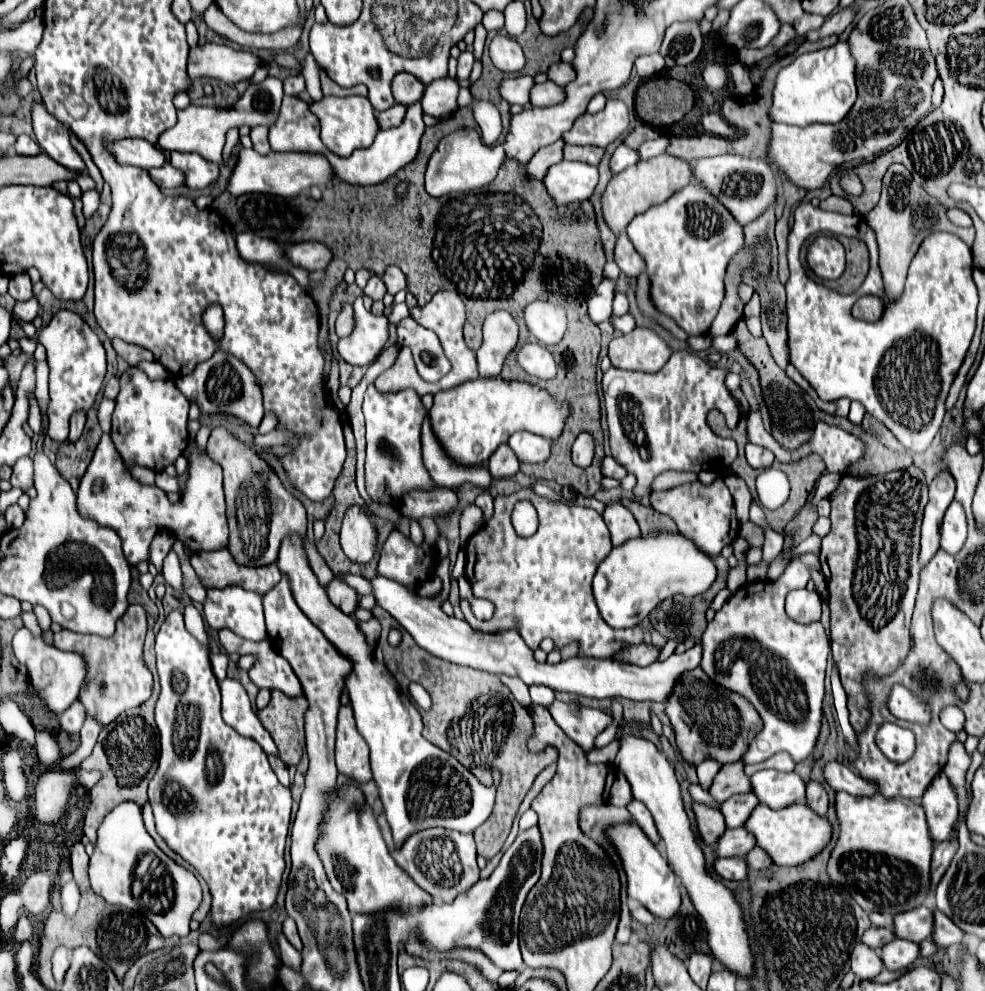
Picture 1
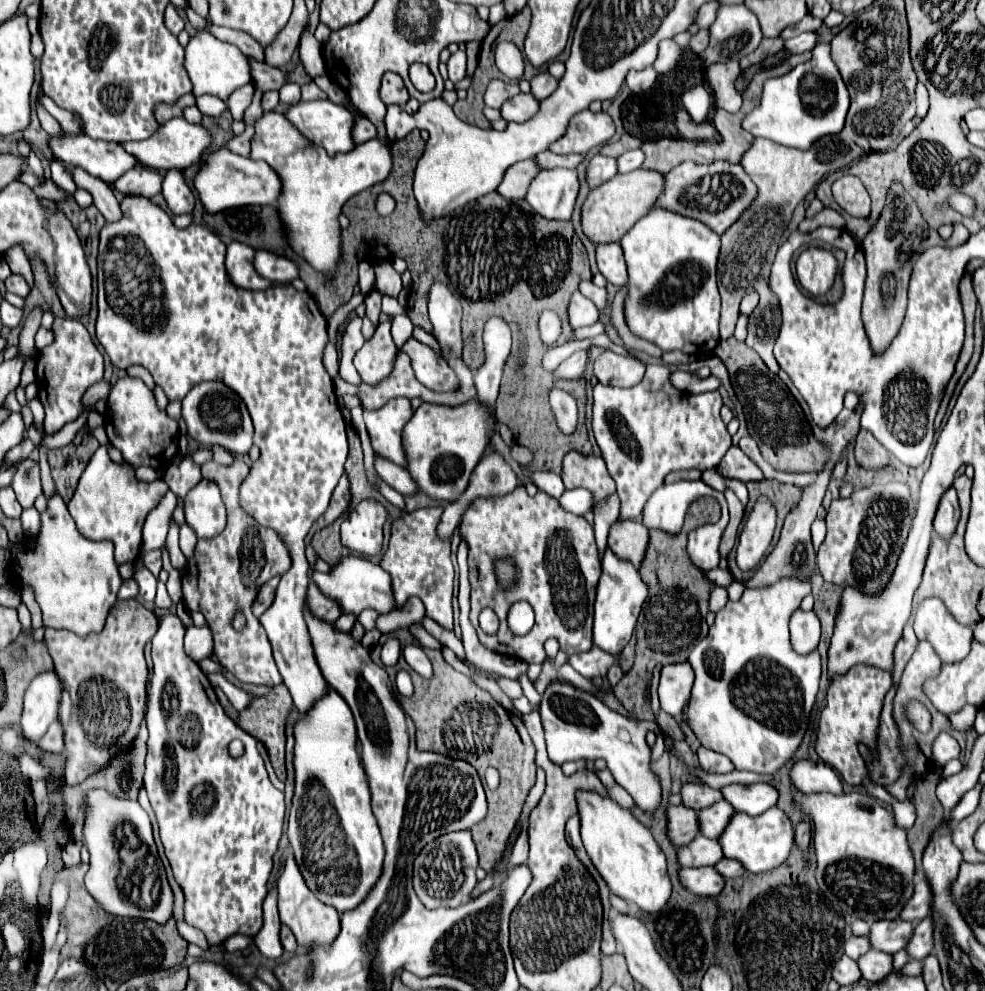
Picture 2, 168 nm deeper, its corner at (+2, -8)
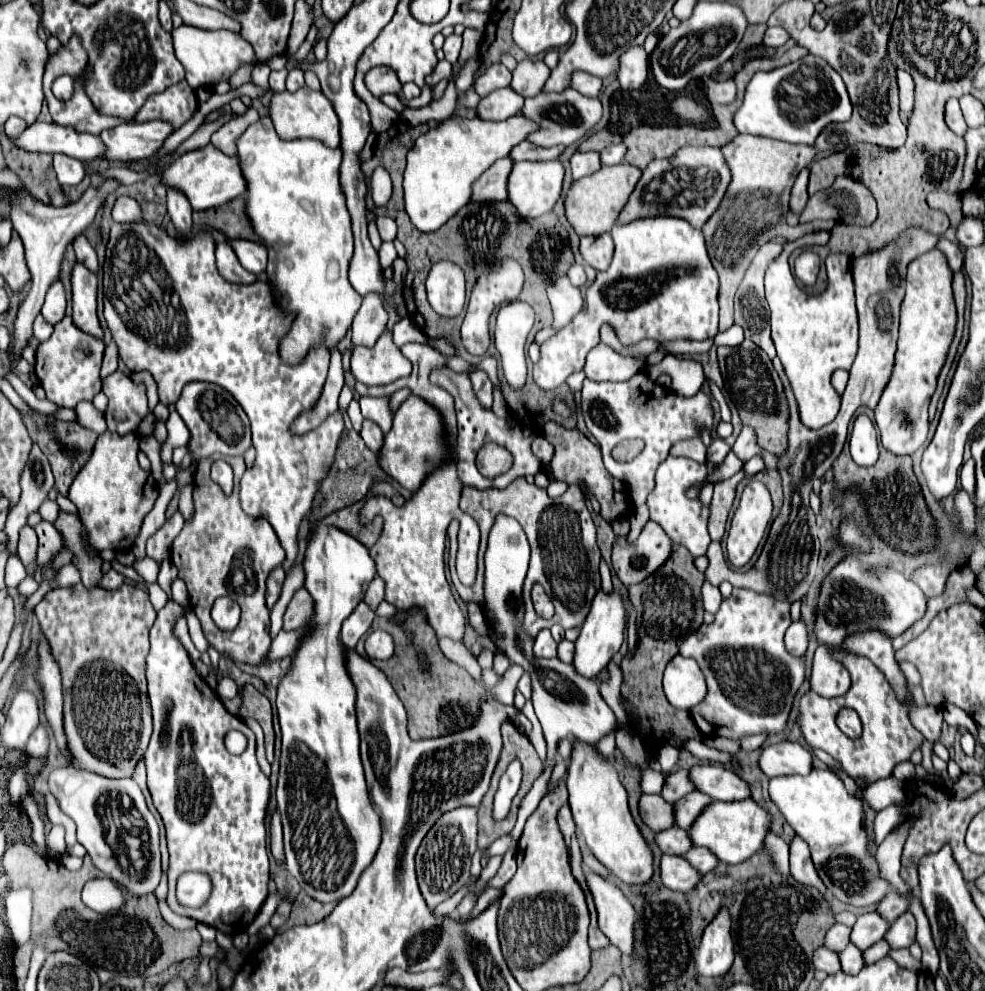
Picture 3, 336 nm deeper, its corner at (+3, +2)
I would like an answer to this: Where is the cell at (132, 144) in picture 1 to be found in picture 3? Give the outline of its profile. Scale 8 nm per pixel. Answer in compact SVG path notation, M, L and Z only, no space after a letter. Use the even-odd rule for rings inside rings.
M34 122L18 138L12 138L12 142L30 152L60 152L80 162L106 158L106 146L100 136L76 132L72 126L60 126L54 122Z

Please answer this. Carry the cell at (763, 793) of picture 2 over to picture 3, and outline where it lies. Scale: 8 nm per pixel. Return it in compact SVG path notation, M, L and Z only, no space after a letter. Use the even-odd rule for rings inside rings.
M700 764L690 770L690 778L696 784L696 790L708 794L714 800L738 802L750 798L748 782L724 766Z

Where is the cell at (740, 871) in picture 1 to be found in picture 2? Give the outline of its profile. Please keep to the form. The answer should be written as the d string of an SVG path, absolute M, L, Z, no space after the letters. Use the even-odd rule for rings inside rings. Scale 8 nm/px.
M681 868L679 882L687 892L695 896L717 896L723 890L723 878L715 872L715 868Z

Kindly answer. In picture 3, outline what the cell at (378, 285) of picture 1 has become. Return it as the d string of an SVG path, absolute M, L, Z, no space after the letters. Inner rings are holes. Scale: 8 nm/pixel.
M376 292L366 294L360 310L352 322L352 344L354 346L372 346L382 334L388 316L382 308L382 300Z

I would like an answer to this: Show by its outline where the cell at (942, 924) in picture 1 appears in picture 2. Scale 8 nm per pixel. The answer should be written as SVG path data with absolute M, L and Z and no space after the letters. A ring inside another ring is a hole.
M925 918L925 920L917 922L917 926L913 928L913 936L911 936L905 952L909 954L909 958L923 962L923 958L929 956L931 950L933 950L933 922L931 922L931 918Z

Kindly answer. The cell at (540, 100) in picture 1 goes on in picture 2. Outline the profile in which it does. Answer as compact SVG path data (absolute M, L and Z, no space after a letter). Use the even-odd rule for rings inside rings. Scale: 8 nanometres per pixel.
M517 94L501 106L501 118L507 122L525 122L539 110L539 100L531 94Z

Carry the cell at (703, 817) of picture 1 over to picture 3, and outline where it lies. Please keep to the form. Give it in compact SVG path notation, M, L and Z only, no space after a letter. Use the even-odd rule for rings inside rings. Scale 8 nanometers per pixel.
M644 794L640 798L640 814L654 832L668 830L668 826L676 824L674 806L658 794Z

